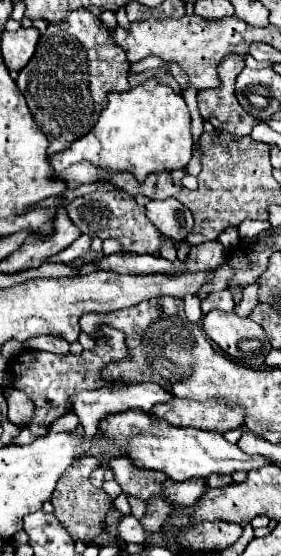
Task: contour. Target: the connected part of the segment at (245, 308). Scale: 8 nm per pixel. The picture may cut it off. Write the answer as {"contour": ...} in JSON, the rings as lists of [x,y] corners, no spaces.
{"contour":[[[257,282],[246,286],[243,290],[241,302],[235,306],[234,312],[241,317],[248,317],[258,302],[258,284]]]}

